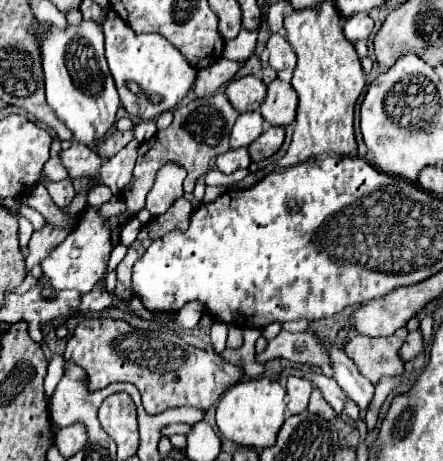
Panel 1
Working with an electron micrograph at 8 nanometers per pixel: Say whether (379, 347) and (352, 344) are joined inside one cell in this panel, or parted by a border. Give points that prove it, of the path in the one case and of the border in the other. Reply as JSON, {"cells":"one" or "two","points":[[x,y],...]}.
{"cells":"one","points":[[374,352]]}

